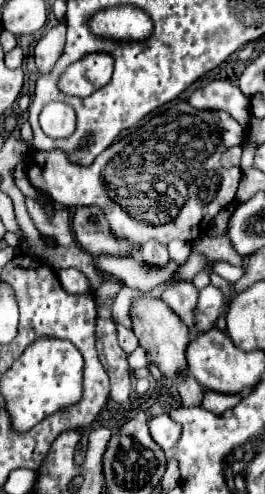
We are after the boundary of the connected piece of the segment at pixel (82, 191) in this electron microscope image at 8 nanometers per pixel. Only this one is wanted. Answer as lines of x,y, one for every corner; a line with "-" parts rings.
179,102
161,114
149,118
143,126
133,130
129,136
123,136
107,152
103,152
91,166
73,164
67,157
67,152
55,150
31,150
27,154
27,178
39,192
51,196
53,202
79,208
97,204
107,212
107,220
111,230
117,236
129,238
133,244
143,244
151,238
161,244
169,244
171,240
197,240
201,238
211,220
235,200
237,186
241,180
241,168
223,168
221,154
243,142
243,128
237,120
223,110
195,110
189,102

